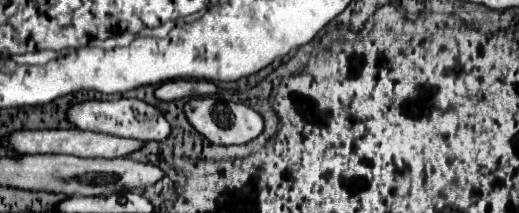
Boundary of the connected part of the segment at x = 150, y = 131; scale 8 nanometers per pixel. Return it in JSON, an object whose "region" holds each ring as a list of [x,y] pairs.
{"region":[[[120,98],[120,100],[86,100],[80,104],[74,104],[68,110],[68,120],[80,128],[80,130],[94,130],[94,132],[106,132],[112,136],[124,136],[124,138],[134,138],[134,140],[154,140],[162,142],[170,136],[172,126],[164,118],[164,114],[156,108],[150,106],[138,98]]]}

